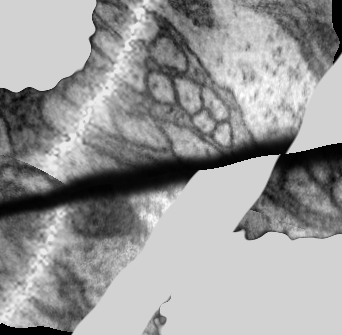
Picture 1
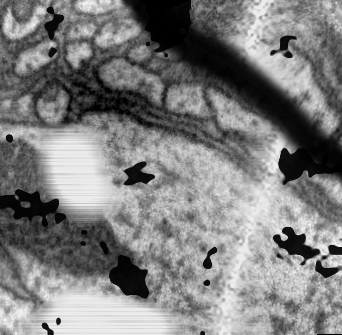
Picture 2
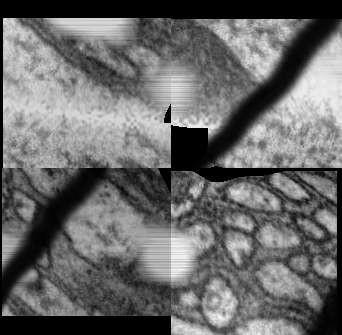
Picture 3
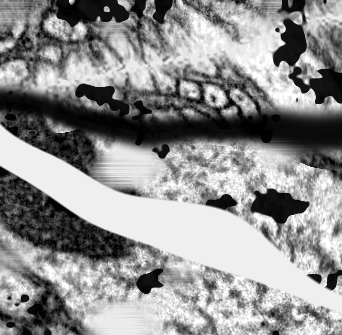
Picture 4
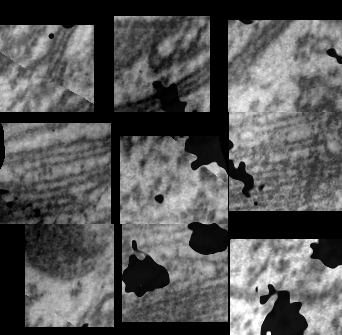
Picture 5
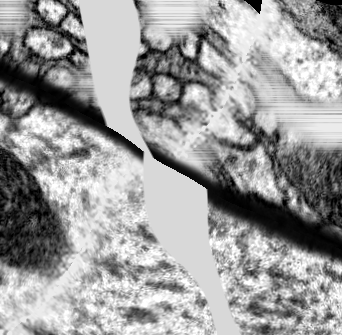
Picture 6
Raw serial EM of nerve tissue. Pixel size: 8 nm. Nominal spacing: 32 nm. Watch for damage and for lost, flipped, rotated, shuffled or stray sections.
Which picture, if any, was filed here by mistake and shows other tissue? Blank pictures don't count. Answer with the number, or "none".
5

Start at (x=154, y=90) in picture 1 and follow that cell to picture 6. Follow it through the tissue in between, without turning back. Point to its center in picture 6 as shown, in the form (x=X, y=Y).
(x=197, y=96)

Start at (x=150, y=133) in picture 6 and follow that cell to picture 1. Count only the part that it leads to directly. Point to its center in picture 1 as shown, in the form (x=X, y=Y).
(x=145, y=131)

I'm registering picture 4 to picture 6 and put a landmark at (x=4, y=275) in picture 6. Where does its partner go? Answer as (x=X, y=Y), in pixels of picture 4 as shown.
(x=54, y=256)

